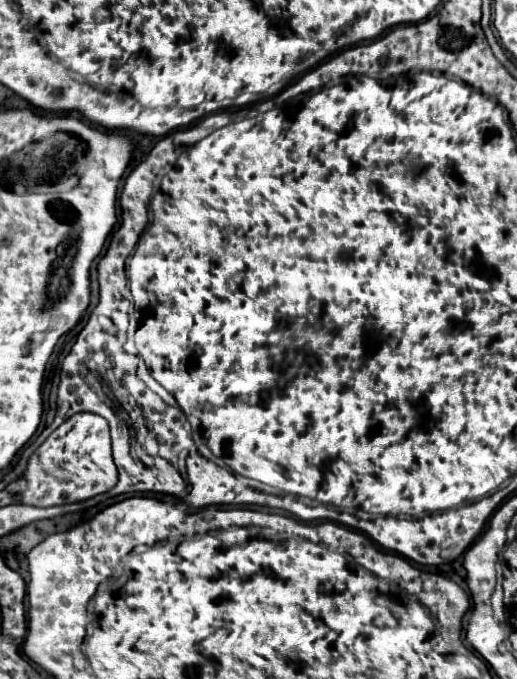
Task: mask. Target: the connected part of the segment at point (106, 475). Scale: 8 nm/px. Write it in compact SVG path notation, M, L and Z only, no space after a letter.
M81 412L65 420L29 458L27 470L15 482L3 490L5 506L27 504L27 506L61 506L83 502L99 494L109 492L119 480L117 466L111 454L111 434L107 422L89 412Z

